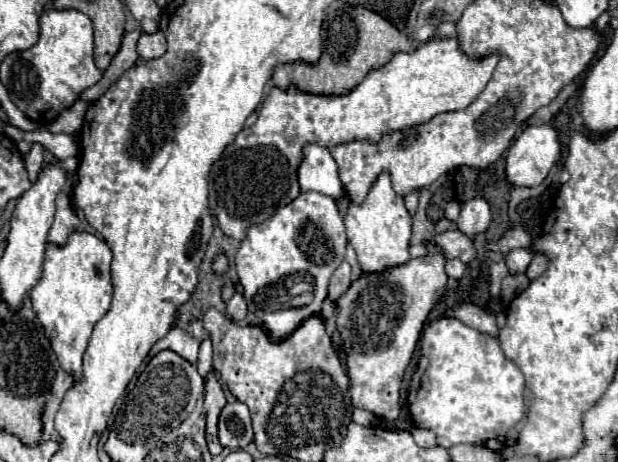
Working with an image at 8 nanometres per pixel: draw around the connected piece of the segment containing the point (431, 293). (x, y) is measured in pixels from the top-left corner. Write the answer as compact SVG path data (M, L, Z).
M433 241L425 247L427 255L421 259L409 259L409 263L389 267L389 271L381 273L361 273L337 299L335 325L347 353L353 405L377 417L397 419L401 411L399 391L403 373L413 357L427 315L447 291L445 255L441 247Z

